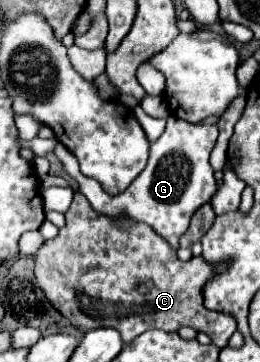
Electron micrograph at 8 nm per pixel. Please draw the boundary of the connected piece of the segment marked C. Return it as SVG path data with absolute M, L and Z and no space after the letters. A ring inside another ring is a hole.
M75 192L69 210L65 212L65 226L53 240L47 240L35 254L35 282L41 288L45 300L57 308L75 328L81 332L93 328L115 328L121 334L121 340L129 344L135 336L145 330L163 330L177 332L177 324L193 324L195 330L203 330L215 346L227 346L231 334L237 330L233 316L211 312L203 306L201 288L229 268L231 260L221 264L211 264L203 256L193 256L183 262L175 256L171 248L155 230L147 224L135 224L135 220L125 216L103 216L91 208L81 192Z

